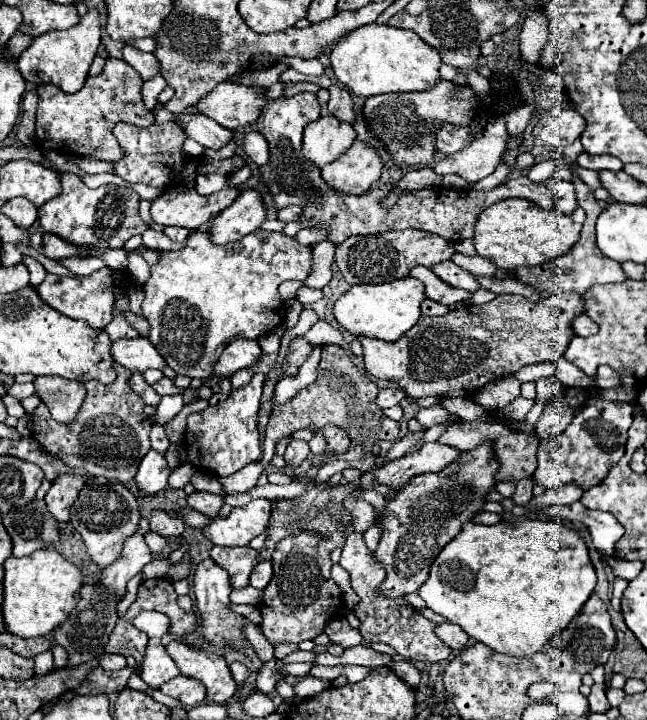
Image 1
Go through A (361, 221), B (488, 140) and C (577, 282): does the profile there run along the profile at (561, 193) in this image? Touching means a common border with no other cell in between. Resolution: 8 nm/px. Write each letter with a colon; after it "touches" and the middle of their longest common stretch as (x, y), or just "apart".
A: touches (550, 195)
B: apart
C: touches (575, 192)

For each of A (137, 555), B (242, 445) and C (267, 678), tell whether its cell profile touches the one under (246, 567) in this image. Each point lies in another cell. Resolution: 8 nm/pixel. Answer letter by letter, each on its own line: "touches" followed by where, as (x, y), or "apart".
A: apart
B: apart
C: apart

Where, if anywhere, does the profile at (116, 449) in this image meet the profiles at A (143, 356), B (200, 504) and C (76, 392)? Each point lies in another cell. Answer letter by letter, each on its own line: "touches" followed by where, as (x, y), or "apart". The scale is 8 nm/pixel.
A: touches (124, 366)
B: apart
C: touches (74, 417)

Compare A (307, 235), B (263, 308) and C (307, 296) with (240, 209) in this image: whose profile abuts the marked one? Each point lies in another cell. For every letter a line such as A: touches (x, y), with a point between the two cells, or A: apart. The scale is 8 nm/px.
A: apart
B: touches (229, 242)
C: apart

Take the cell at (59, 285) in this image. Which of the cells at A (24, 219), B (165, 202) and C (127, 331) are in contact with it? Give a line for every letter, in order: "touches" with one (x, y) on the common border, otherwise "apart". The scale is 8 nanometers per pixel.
A: apart
B: apart
C: touches (112, 318)

